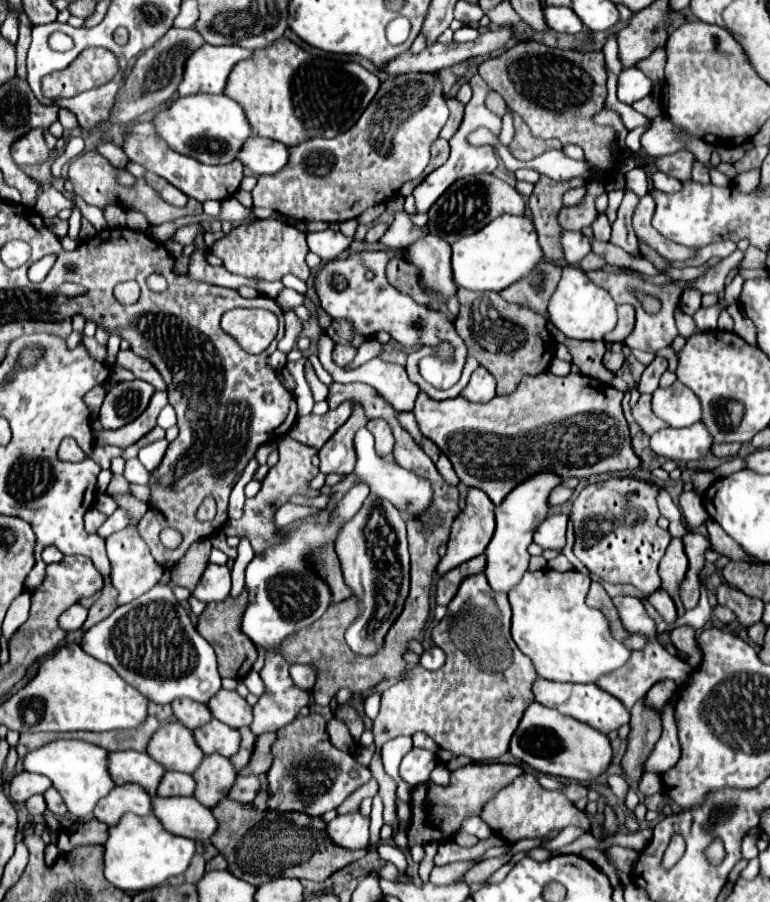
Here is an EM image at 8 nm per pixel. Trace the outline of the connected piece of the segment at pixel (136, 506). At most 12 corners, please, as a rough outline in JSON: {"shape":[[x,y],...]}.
{"shape":[[111,494],[117,508],[129,514],[129,526],[137,526],[147,504],[131,494]]}

